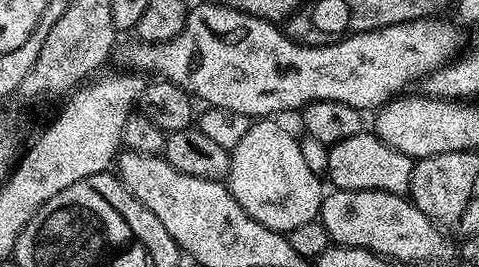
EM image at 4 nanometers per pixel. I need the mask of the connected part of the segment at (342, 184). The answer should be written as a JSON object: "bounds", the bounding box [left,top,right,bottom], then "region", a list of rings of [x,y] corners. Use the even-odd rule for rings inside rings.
{"bounds":[326,131,415,194],"region":[[[364,131],[349,139],[341,139],[341,143],[330,146],[329,167],[326,180],[332,181],[335,189],[349,191],[385,191],[386,193],[406,194],[411,188],[411,176],[415,161],[409,155],[389,147],[374,132]]]}

